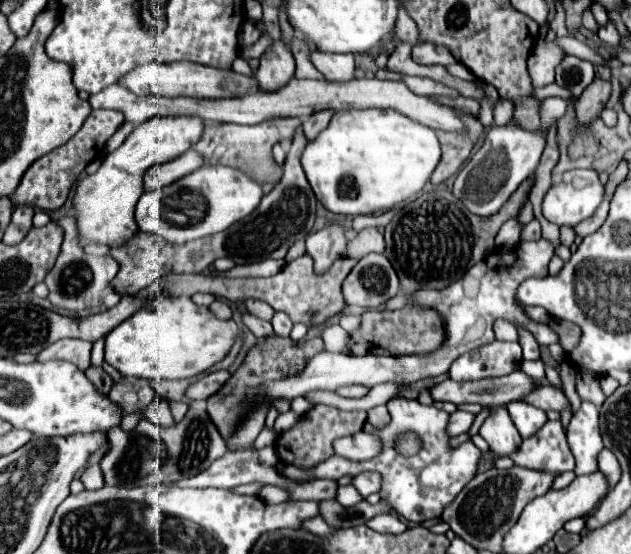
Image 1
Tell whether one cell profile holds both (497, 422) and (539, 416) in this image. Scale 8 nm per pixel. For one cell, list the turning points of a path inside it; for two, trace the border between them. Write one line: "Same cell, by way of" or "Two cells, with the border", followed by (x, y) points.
Two cells, with the border (506, 406), (507, 410), (509, 411), (512, 423), (517, 427), (517, 430), (519, 431), (519, 434), (521, 435), (522, 439)

